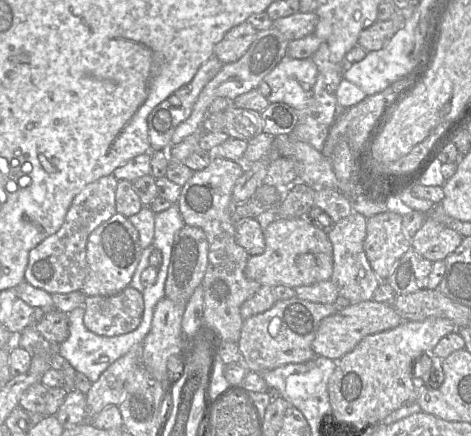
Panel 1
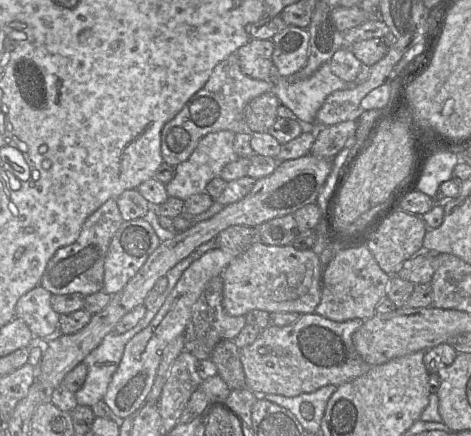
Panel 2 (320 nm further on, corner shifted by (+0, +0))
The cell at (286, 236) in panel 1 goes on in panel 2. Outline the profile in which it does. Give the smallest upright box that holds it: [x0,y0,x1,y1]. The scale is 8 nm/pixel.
[222,241,322,316]

